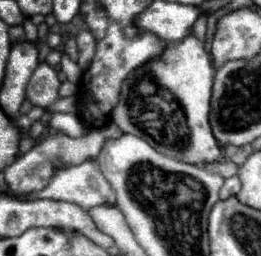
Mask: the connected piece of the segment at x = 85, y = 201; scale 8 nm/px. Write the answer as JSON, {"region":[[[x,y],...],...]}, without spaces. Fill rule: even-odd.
{"region":[[[82,162],[78,166],[56,168],[50,184],[40,190],[28,194],[28,200],[36,198],[52,198],[64,202],[76,202],[84,210],[98,204],[116,204],[116,196],[108,180],[100,174],[96,162]]]}

